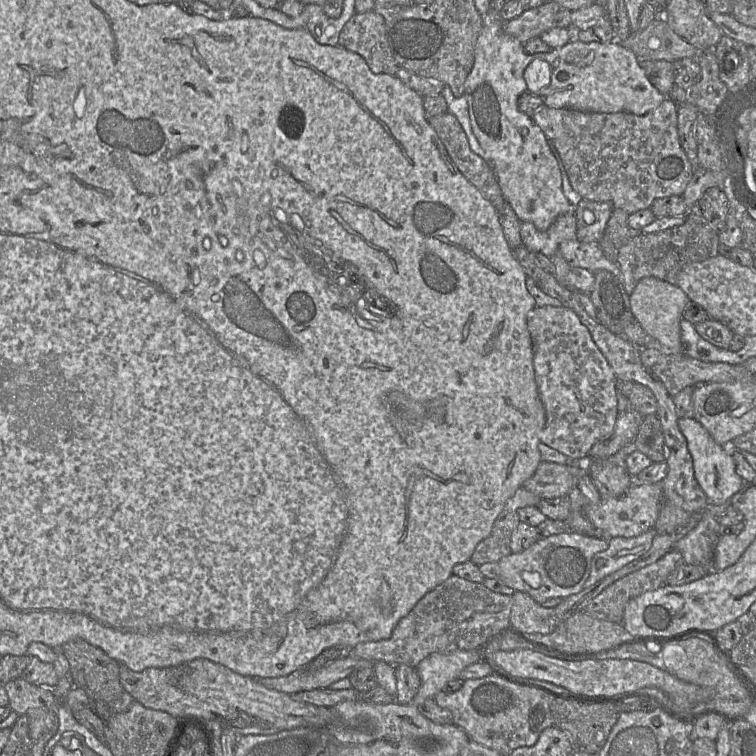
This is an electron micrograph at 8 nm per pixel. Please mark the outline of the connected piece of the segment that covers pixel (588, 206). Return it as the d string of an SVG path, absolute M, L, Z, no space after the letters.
M582 198L574 212L577 239L582 243L599 243L605 234L613 209L612 203Z

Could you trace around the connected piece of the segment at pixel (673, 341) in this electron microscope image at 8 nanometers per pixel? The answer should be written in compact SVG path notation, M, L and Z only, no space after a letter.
M655 277L642 278L630 295L630 306L635 319L643 330L652 337L663 353L682 354L680 321L689 304L688 296L677 286Z

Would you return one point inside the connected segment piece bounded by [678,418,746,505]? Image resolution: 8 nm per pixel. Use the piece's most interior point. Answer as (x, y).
(714, 470)

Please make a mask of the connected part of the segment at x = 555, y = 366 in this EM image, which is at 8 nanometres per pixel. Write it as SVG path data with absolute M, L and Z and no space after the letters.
M537 306L527 317L527 328L533 350L533 370L537 390L545 409L545 425L540 441L569 457L574 463L589 459L592 446L609 435L619 415L616 376L592 339L588 328L566 307Z

